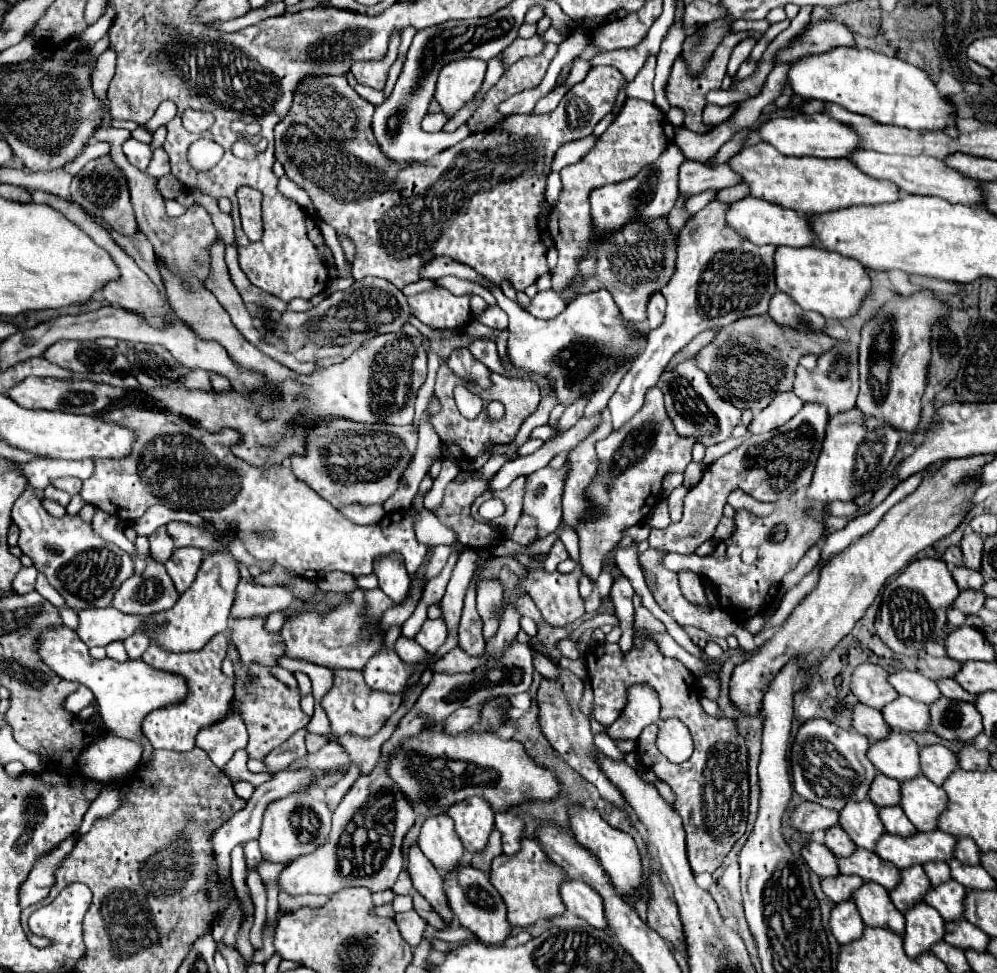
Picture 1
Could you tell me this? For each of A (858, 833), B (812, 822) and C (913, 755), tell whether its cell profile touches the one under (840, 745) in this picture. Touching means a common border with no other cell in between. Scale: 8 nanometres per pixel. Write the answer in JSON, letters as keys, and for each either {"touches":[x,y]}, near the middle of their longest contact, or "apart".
{"A":{"touches":[853,800]},"B":{"touches":[820,804]},"C":{"touches":[870,760]}}

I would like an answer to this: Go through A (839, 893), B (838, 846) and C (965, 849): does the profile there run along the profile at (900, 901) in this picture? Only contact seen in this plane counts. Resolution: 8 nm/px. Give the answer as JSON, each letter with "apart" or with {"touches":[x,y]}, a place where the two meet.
{"A":"apart","B":"apart","C":"apart"}

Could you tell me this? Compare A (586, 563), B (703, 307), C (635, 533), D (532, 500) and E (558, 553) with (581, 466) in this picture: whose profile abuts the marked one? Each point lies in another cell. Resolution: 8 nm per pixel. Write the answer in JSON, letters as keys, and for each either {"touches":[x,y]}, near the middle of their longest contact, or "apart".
{"A":{"touches":[592,478]},"B":{"touches":[610,417]},"C":"apart","D":{"touches":[561,493]},"E":"apart"}

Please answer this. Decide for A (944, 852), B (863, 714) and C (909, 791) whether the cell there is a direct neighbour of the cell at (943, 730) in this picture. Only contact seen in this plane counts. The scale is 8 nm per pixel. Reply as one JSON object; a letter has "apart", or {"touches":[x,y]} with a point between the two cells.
{"A":"apart","B":"apart","C":"apart"}

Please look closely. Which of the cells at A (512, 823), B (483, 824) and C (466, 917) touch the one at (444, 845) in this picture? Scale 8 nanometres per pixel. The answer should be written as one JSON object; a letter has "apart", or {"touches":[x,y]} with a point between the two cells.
{"A":"apart","B":{"touches":[455,830]},"C":{"touches":[451,869]}}

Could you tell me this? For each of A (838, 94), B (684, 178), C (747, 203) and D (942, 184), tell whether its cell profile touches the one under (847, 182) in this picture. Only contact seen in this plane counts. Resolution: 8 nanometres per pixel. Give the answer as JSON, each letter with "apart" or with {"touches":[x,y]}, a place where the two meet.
{"A":"apart","B":{"touches":[734,171]},"C":{"touches":[777,204]},"D":{"touches":[873,176]}}

